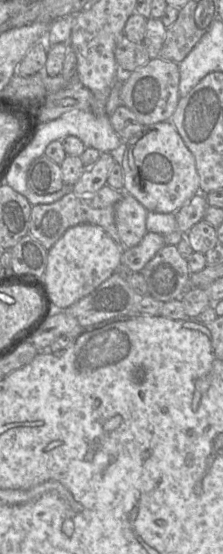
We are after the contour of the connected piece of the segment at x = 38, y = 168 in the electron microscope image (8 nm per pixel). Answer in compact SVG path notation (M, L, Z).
M45 155L36 158L28 168L27 185L38 195L60 191L65 186L61 166Z

